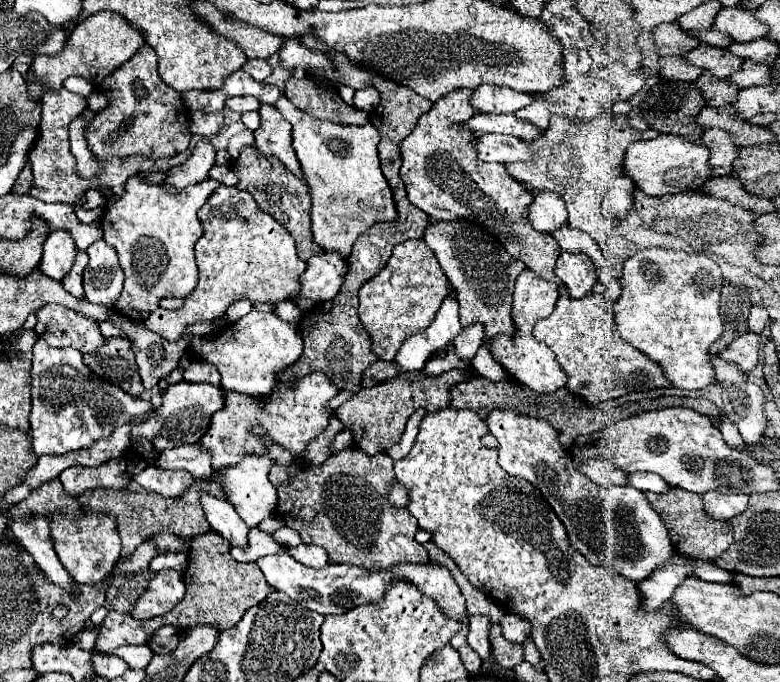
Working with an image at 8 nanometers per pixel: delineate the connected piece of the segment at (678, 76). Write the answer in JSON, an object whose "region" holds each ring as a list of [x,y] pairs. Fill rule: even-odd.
{"region":[[[661,57],[661,77],[669,81],[695,81],[703,69],[691,65],[685,57]]]}

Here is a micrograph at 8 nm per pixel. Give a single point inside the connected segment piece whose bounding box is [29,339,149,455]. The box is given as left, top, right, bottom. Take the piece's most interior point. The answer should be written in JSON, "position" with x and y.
{"position":[72,407]}

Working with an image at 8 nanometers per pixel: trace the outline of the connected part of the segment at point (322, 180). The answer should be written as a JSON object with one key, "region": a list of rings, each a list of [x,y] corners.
{"region":[[[285,95],[275,107],[293,125],[293,147],[313,199],[313,239],[325,251],[337,251],[341,257],[349,257],[355,239],[363,231],[367,231],[375,221],[397,217],[389,183],[379,167],[379,131],[371,123],[339,125],[333,121],[319,121],[293,107]]]}

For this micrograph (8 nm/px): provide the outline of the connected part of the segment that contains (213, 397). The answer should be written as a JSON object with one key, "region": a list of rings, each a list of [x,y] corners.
{"region":[[[175,383],[171,385],[165,395],[163,395],[163,405],[147,415],[145,423],[133,425],[131,429],[131,451],[139,453],[137,447],[137,439],[145,437],[153,443],[153,447],[157,451],[165,451],[165,449],[173,449],[175,445],[187,445],[187,443],[199,443],[201,437],[205,435],[205,431],[209,429],[211,417],[215,411],[219,411],[225,405],[225,393],[223,389],[209,385],[209,383]]]}

